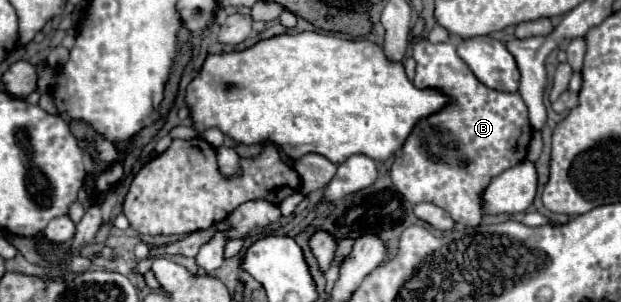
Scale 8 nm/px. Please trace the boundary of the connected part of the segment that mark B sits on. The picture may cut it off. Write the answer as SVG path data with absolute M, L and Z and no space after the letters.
M420 39L414 43L416 59L416 87L440 87L444 89L454 101L446 105L442 111L430 115L428 119L420 121L414 131L410 133L404 147L398 151L394 165L392 165L392 183L398 193L402 193L410 203L422 203L430 201L444 211L450 213L450 217L456 223L462 223L466 227L476 227L482 219L482 201L480 193L490 183L492 177L500 175L502 171L522 163L526 159L532 127L528 121L526 105L522 103L522 97L518 93L502 93L494 91L486 85L482 85L470 67L458 57L454 43L430 43L428 39Z

